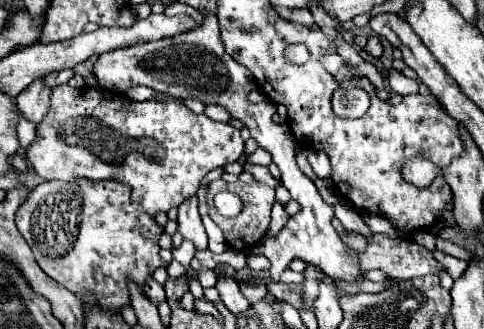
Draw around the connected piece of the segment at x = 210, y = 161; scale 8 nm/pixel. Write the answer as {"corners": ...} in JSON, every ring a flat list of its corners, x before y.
{"corners":[[56,85,50,93,50,111,42,119,42,125,36,125,36,139,26,149,26,159,30,167,48,181,72,181,76,177,86,177,92,181,114,179,126,183,132,187,132,199,140,201,146,213,156,215,158,211,178,207,186,197,198,191,202,179,210,171,238,161,242,153,244,141,240,137,240,129,196,115,180,99,132,101,116,91,110,93,94,87,74,89,70,85]]}

